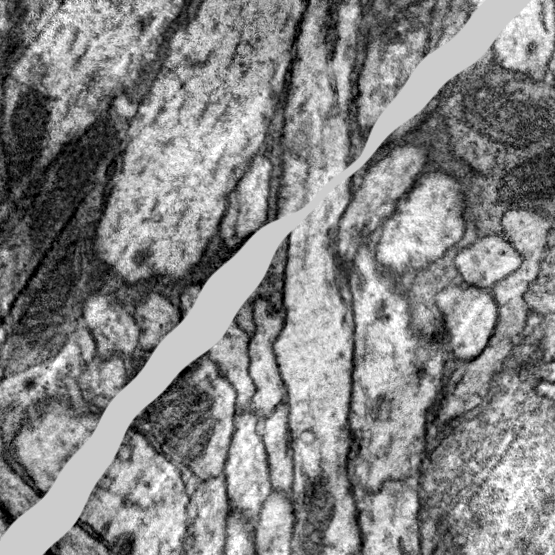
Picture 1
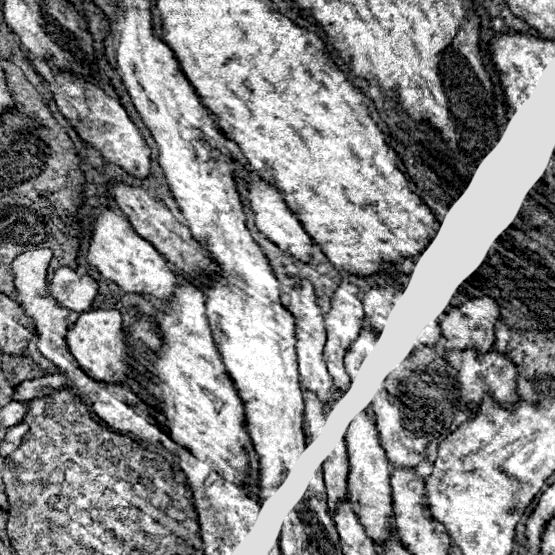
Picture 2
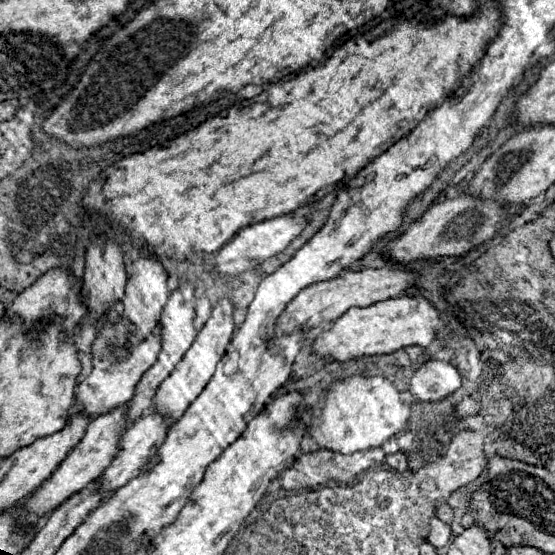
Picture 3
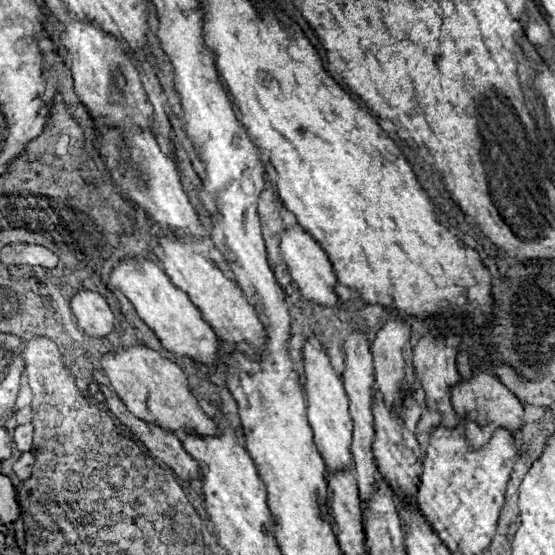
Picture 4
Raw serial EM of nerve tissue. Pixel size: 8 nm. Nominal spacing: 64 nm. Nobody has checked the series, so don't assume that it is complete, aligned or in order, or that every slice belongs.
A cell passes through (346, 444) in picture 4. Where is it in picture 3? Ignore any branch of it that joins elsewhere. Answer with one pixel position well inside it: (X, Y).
(197, 365)

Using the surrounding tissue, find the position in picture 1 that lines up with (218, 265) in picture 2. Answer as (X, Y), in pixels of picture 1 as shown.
(324, 269)

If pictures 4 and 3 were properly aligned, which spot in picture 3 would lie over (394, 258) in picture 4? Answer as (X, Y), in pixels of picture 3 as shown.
(172, 207)

